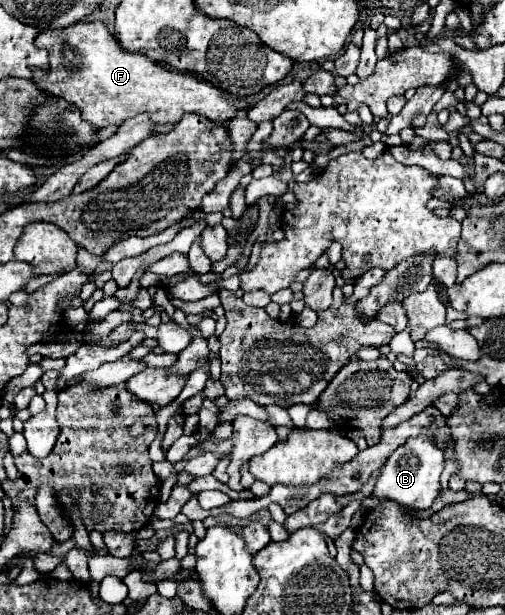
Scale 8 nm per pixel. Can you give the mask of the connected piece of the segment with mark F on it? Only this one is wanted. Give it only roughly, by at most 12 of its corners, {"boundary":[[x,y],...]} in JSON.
{"boundary":[[106,25],[42,31],[32,81],[102,129],[150,113],[230,121],[244,99],[144,53]]}

